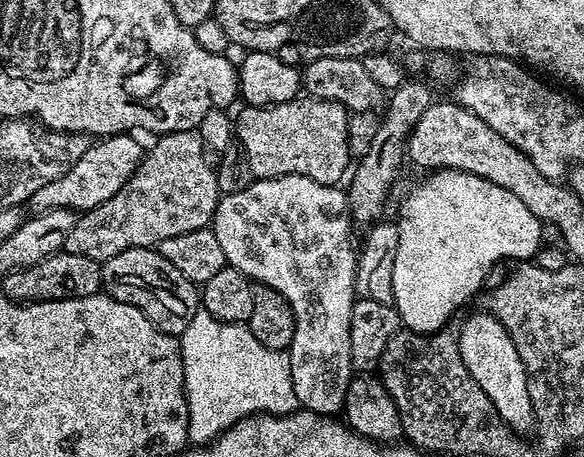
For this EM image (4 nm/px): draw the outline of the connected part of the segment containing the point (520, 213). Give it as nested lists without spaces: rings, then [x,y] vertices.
[[[451,167],[426,174],[422,183],[417,183],[405,195],[401,203],[401,219],[396,220],[399,233],[399,249],[395,249],[395,269],[391,273],[393,286],[392,304],[402,324],[410,331],[431,335],[440,331],[445,323],[486,282],[489,272],[496,268],[500,259],[529,261],[542,246],[540,229],[542,220],[536,219],[503,185],[495,185],[475,173],[456,171]]]

